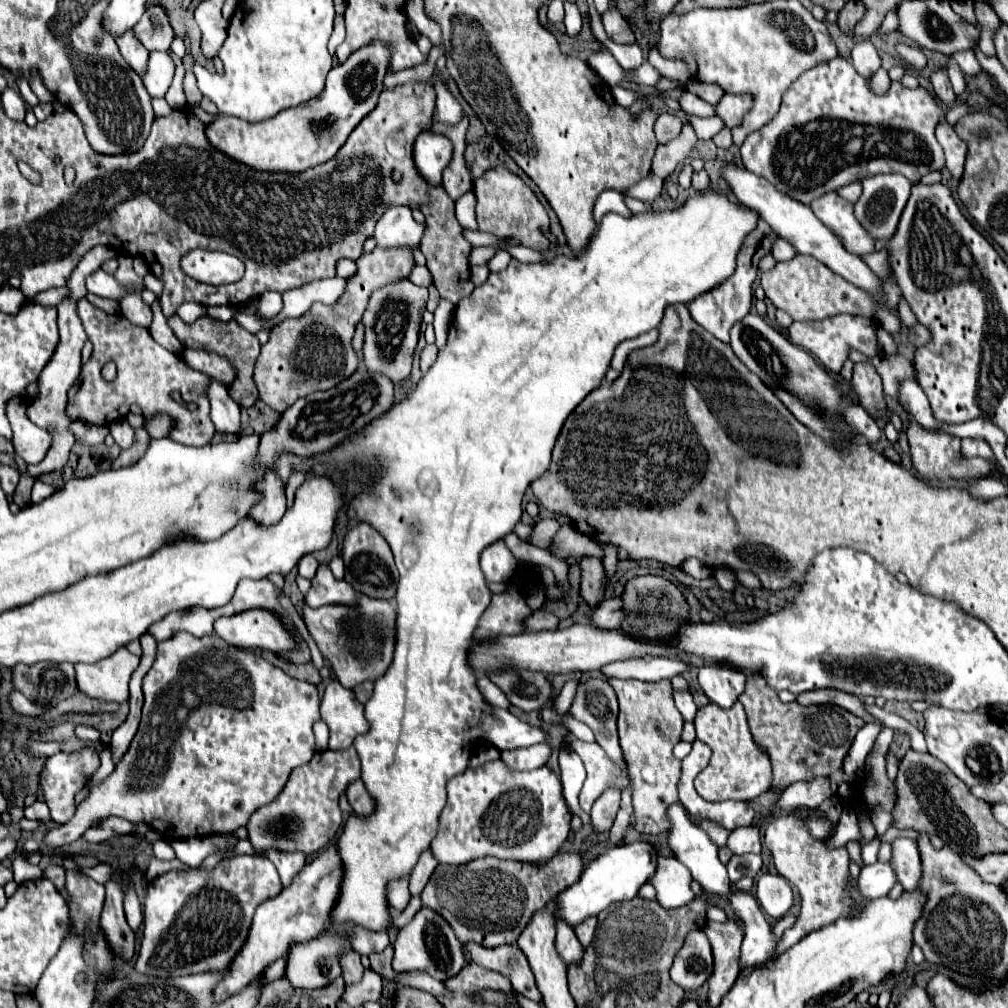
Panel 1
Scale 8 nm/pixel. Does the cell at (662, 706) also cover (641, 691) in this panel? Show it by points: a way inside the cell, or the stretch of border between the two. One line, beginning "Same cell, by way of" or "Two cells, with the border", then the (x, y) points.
Same cell, by way of (649, 700)

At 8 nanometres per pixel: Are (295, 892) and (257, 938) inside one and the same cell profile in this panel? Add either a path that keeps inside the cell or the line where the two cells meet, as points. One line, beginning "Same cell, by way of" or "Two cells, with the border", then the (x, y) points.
Same cell, by way of (279, 918)

